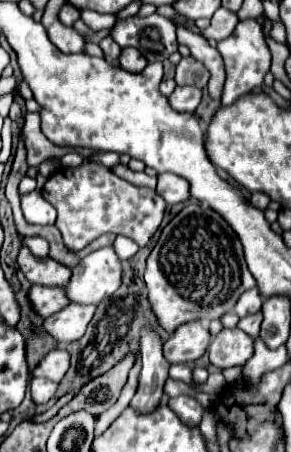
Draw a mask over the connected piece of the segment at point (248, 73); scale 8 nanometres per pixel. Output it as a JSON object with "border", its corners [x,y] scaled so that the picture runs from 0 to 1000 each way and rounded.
{"border":[[[876,42],[828,46],[801,77],[746,95],[746,113],[759,117],[773,135],[773,188],[766,188],[766,210],[759,210],[759,232],[794,232],[814,215],[869,201],[876,192],[904,188],[911,166],[924,162],[924,108],[911,100],[911,73],[904,60]]]}

